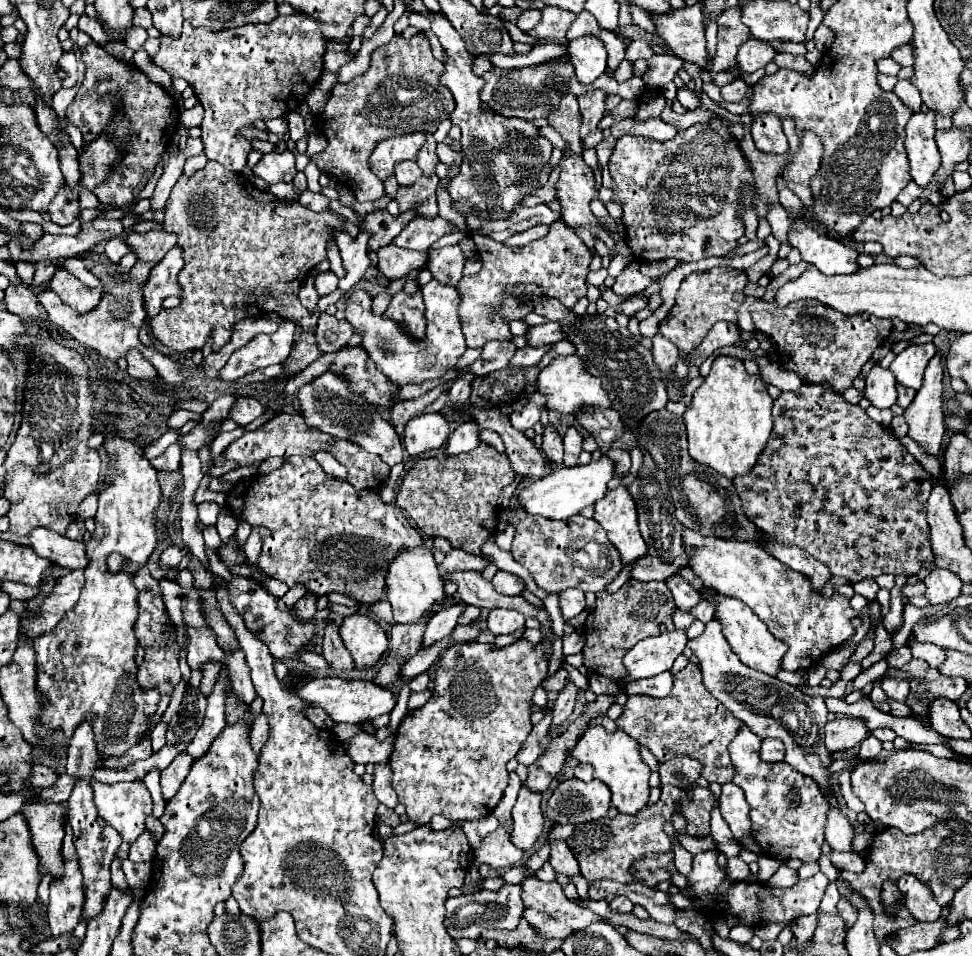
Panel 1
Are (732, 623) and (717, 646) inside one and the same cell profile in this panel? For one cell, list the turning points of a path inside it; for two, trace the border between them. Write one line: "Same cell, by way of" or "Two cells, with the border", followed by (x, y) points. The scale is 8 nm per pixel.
Two cells, with the border (714, 617), (721, 622), (725, 638), (729, 641), (733, 652), (743, 661), (743, 664), (746, 664), (749, 668), (766, 672), (769, 676), (776, 677)

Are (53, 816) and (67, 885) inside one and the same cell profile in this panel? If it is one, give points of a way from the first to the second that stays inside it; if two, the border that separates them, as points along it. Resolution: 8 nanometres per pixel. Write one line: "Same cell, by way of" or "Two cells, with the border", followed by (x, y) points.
Two cells, with the border (52, 878), (56, 878), (63, 875), (63, 861), (61, 848), (65, 837), (64, 815), (67, 813)

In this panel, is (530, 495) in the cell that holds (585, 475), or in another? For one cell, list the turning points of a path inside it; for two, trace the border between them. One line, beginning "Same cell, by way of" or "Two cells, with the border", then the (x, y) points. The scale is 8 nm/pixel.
Same cell, by way of (556, 482)

